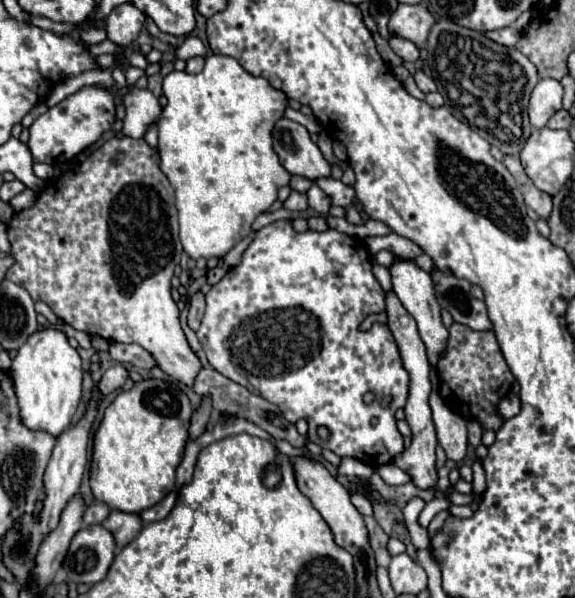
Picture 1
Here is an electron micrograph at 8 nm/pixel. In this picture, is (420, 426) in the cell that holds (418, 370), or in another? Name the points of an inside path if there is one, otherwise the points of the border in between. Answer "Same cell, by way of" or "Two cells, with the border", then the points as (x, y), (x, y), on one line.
Same cell, by way of (418, 398)

